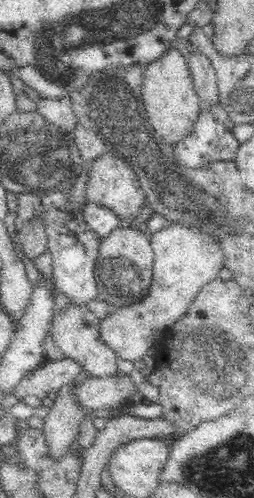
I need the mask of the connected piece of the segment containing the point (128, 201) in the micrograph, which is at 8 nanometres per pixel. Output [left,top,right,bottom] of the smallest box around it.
[85,152,145,224]

